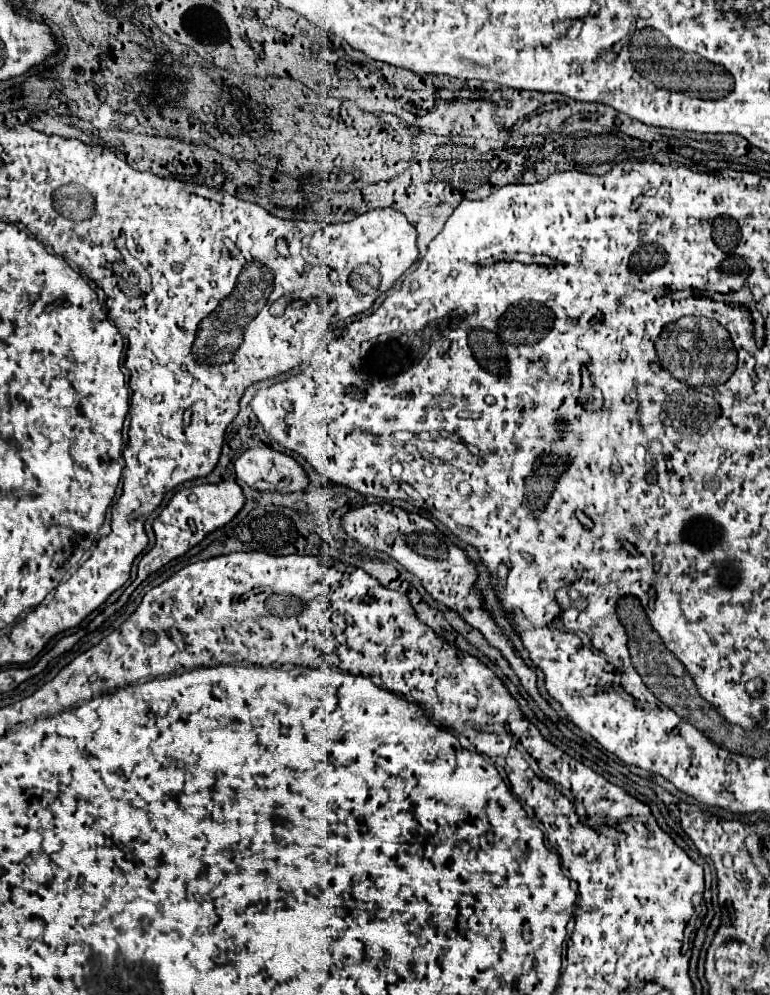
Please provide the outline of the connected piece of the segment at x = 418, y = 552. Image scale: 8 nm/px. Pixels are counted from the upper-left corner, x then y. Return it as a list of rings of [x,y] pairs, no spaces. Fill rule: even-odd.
[[[367,504],[363,508],[349,510],[347,514],[343,514],[343,528],[361,546],[389,554],[401,566],[405,566],[411,574],[421,578],[425,590],[437,602],[455,610],[467,624],[477,628],[489,640],[489,644],[493,644],[495,648],[499,648],[503,652],[503,656],[507,658],[507,662],[511,664],[515,674],[519,676],[523,688],[531,694],[531,698],[539,704],[539,708],[553,722],[563,722],[559,718],[559,714],[539,694],[535,672],[531,668],[527,668],[525,662],[517,662],[517,652],[513,648],[513,642],[507,636],[503,636],[503,630],[495,624],[493,616],[487,614],[487,610],[483,608],[483,594],[475,588],[475,582],[477,582],[475,564],[469,560],[469,556],[455,542],[449,540],[449,536],[445,536],[441,530],[437,530],[431,520],[427,520],[415,512],[407,512],[403,508],[391,506],[391,504]]]

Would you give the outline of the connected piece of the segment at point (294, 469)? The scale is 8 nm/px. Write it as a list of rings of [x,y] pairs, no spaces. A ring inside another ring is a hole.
[[[261,446],[245,450],[235,460],[237,478],[253,490],[269,492],[299,492],[309,484],[307,472],[289,454]]]

